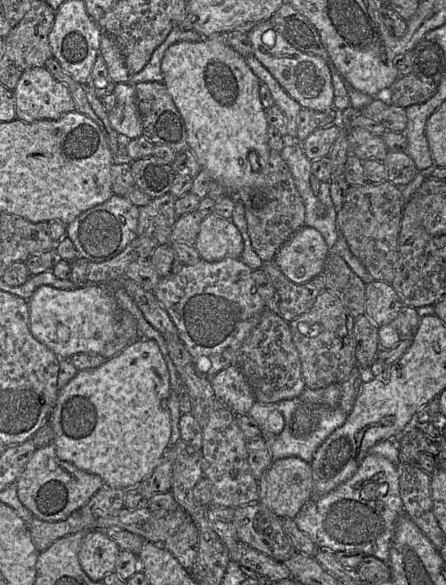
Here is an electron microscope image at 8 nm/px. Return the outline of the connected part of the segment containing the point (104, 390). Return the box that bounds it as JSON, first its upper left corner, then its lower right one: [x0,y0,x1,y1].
[48,338,171,490]

